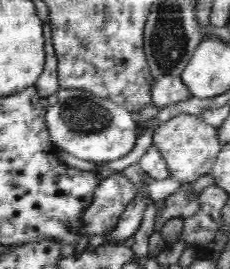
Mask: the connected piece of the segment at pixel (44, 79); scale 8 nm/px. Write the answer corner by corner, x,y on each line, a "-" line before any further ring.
43,22
43,36
45,40
45,66
40,74
35,88
40,97
48,97
60,89
58,77
58,58
53,47
53,30
49,22

